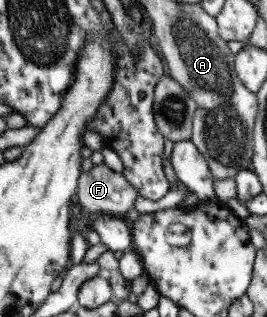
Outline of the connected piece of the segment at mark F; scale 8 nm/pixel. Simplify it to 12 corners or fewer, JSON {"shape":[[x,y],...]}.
{"shape":[[104,163],[81,173],[76,206],[122,219],[137,190]]}

